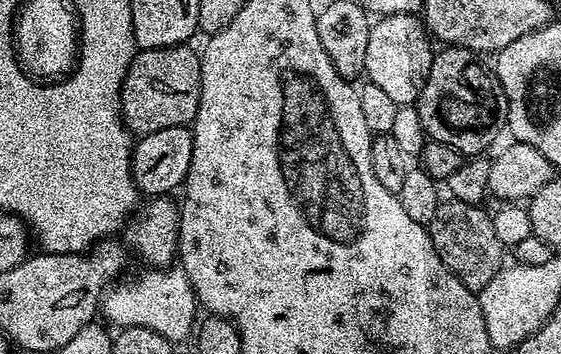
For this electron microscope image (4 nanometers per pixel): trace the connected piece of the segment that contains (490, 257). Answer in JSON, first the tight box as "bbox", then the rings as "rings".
{"bbox":[428,197,504,293],"rings":[[[453,197],[447,200],[447,203],[446,200],[439,202],[428,225],[430,240],[446,268],[470,291],[480,293],[504,266],[502,242],[496,237],[496,229],[492,229],[490,215],[482,212],[479,204],[465,203]]]}

